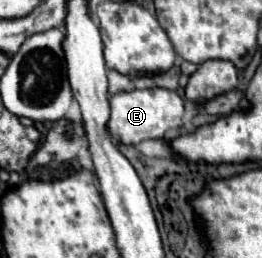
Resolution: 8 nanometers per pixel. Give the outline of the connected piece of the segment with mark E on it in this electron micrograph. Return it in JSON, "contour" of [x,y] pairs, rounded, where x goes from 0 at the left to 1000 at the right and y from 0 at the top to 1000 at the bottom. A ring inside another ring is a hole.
{"contour":[[[515,345],[462,368],[424,368],[416,508],[462,554],[523,562],[553,539],[630,539],[637,516],[676,516],[698,484],[698,384],[645,345]]]}

